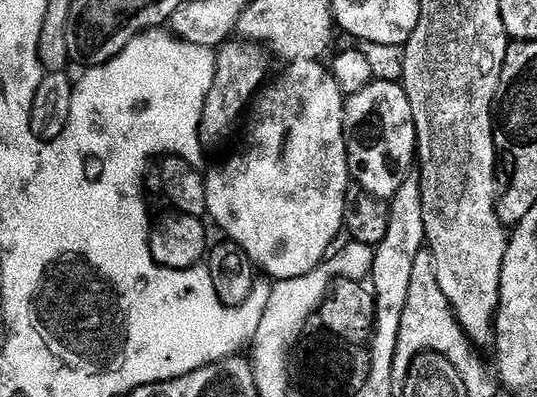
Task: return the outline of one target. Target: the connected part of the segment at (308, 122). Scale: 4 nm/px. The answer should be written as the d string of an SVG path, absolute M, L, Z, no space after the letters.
M323 61L314 62L293 62L287 67L281 78L273 77L261 89L258 98L253 101L250 107L250 117L248 122L248 142L249 146L241 154L236 154L225 166L220 166L217 170L207 171L205 177L206 186L206 214L213 218L220 225L220 230L225 234L224 238L229 243L235 243L244 250L246 256L250 258L256 268L265 270L269 274L269 279L279 280L282 278L297 278L306 276L317 266L321 265L329 257L328 249L332 246L332 241L343 231L346 226L346 215L350 205L350 175L348 173L348 140L346 137L346 123L344 121L344 104L346 95L336 83L331 69Z

